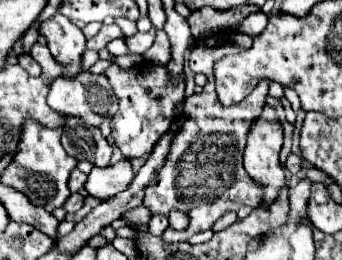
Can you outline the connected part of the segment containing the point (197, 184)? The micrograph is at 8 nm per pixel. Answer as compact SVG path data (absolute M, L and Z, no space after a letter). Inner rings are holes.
M224 31L208 39L200 39L190 53L190 69L194 73L204 73L208 77L208 83L202 87L200 93L194 93L186 99L184 111L190 113L190 117L178 131L164 167L158 171L158 177L152 181L152 185L146 187L144 197L144 205L150 209L152 215L160 213L168 217L172 209L178 209L190 217L188 229L166 229L166 233L162 235L164 241L186 241L194 233L210 229L216 219L220 219L228 211L238 211L242 205L256 207L262 197L258 185L254 185L254 181L250 181L250 177L244 173L242 155L250 127L262 115L270 81L262 79L250 97L230 107L224 107L214 91L214 63L220 57L238 53L242 49L248 49L250 45L252 37L238 31Z

